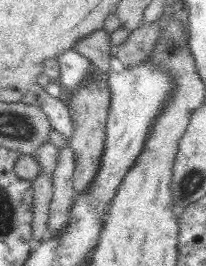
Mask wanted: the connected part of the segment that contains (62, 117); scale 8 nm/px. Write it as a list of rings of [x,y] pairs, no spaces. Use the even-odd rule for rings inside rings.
[[[35,86],[34,89],[37,94],[37,100],[33,104],[41,108],[48,116],[54,130],[58,130],[65,139],[69,140],[73,134],[73,121],[65,100],[49,95],[39,86]]]

